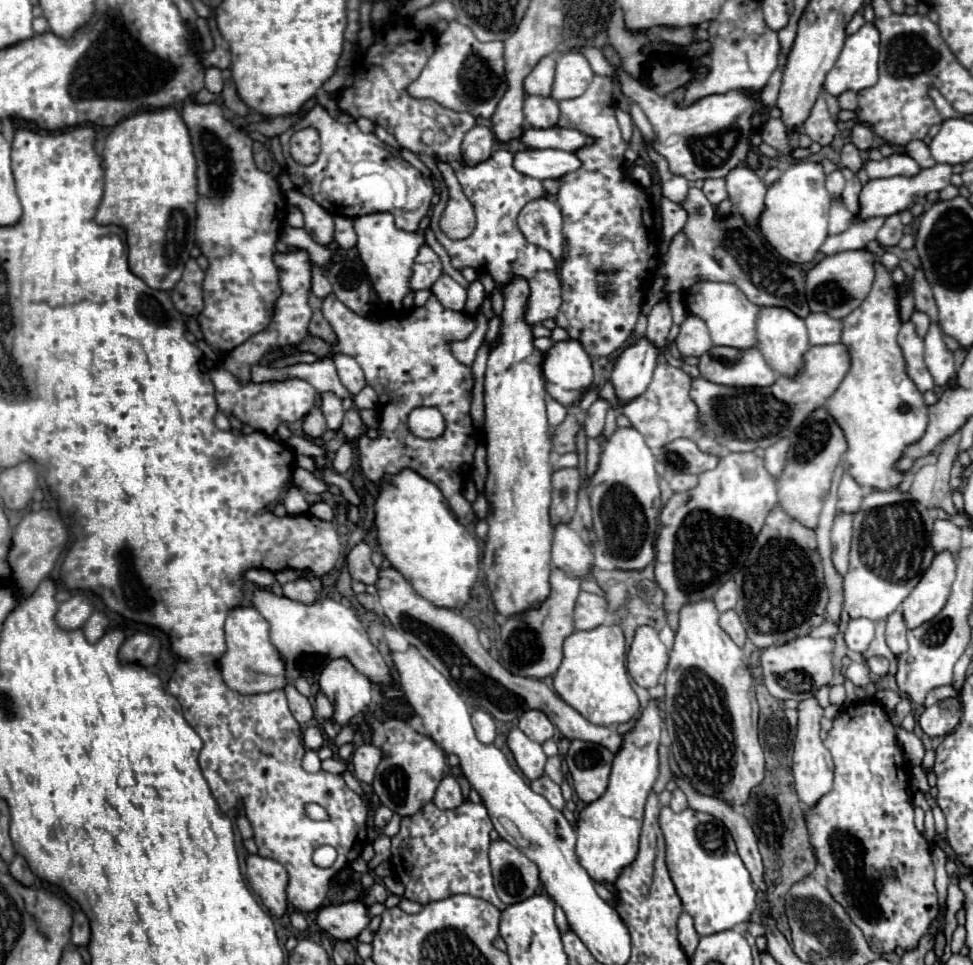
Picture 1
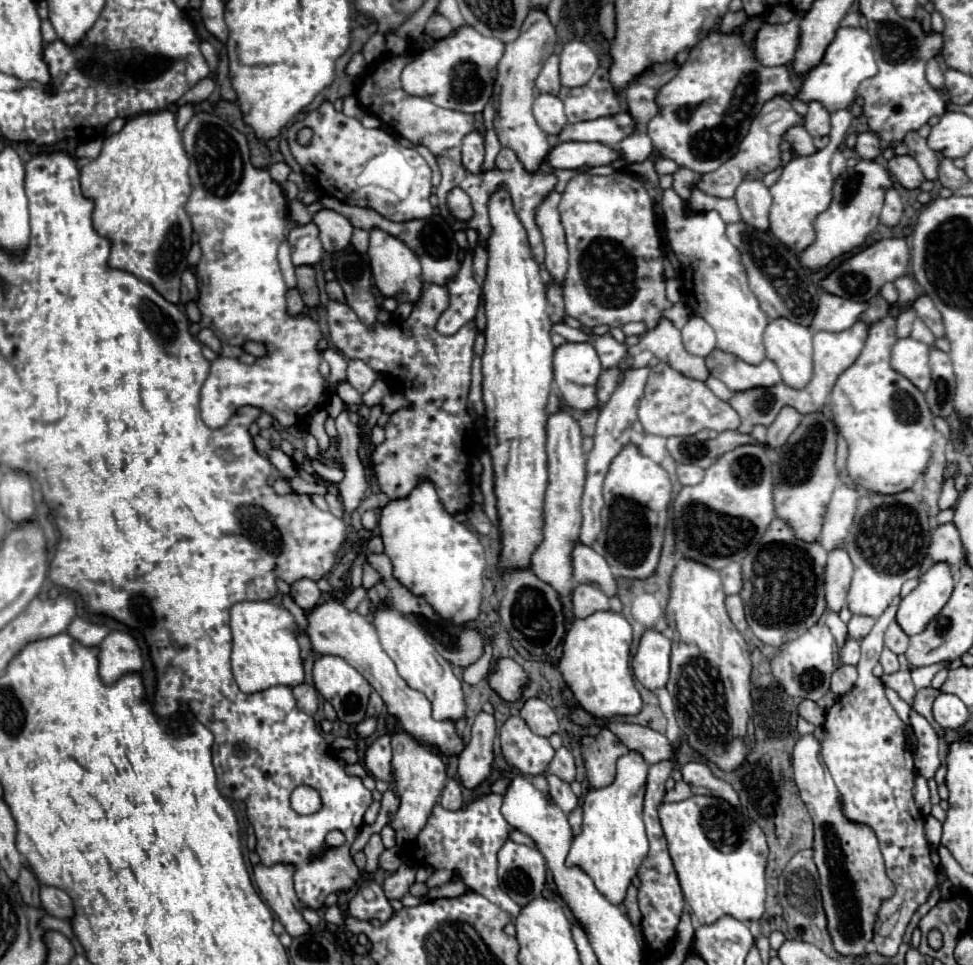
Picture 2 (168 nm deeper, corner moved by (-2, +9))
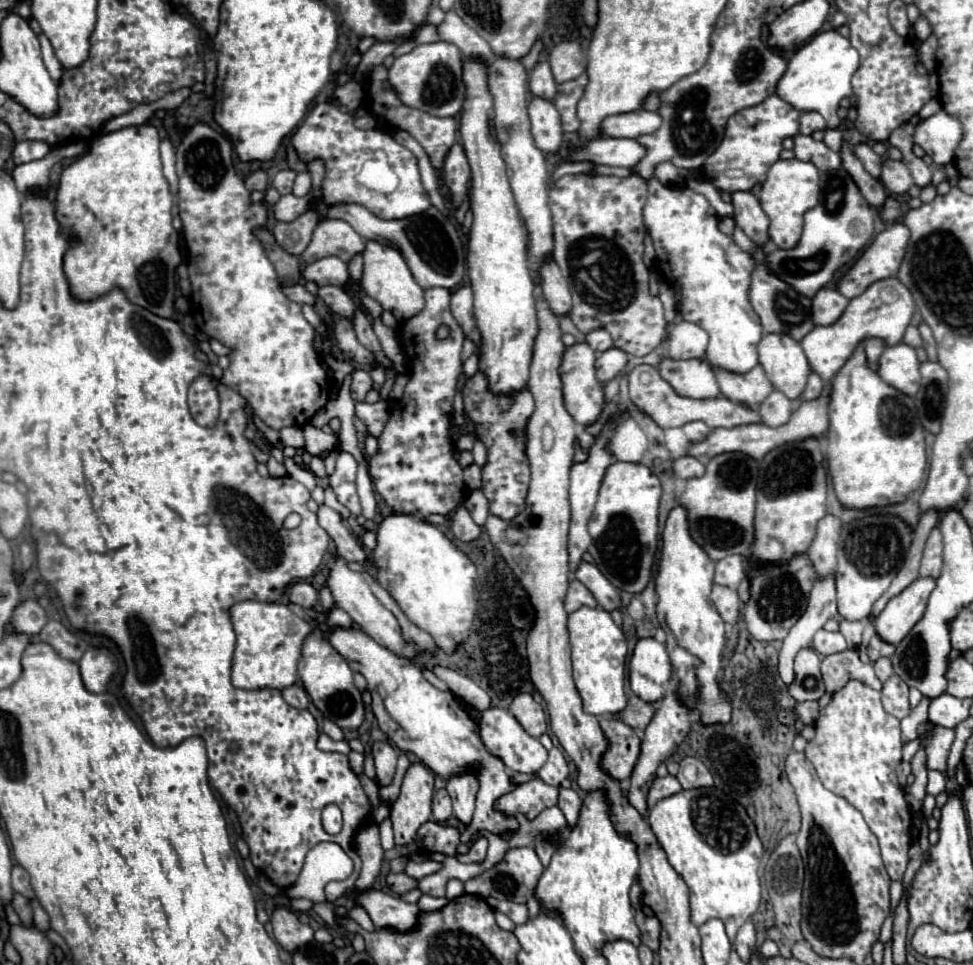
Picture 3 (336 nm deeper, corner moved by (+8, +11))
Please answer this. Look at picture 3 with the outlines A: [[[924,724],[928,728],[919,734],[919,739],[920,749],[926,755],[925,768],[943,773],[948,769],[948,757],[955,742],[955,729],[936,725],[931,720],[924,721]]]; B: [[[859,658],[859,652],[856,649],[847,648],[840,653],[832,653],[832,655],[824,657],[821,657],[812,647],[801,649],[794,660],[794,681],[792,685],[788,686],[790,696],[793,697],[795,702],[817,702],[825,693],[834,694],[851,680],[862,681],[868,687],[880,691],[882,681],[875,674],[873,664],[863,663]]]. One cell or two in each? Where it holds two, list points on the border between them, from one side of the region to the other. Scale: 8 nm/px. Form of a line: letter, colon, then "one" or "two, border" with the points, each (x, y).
A: one
B: two, border (822, 657), (819, 669), (826, 692)

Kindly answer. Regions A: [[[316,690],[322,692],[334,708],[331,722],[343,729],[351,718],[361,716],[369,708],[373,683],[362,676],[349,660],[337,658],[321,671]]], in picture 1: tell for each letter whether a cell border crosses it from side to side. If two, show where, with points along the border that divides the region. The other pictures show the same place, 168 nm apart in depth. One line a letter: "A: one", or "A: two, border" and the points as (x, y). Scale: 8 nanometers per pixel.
A: one

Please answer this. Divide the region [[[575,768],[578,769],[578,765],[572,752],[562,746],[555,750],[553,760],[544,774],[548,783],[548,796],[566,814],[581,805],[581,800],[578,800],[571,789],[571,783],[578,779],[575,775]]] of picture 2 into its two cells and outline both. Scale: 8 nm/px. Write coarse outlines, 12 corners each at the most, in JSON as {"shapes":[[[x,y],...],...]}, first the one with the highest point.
{"shapes":[[[568,748],[555,750],[547,772],[573,783],[576,760]],[[546,772],[548,796],[564,813],[581,805],[570,783]]]}

